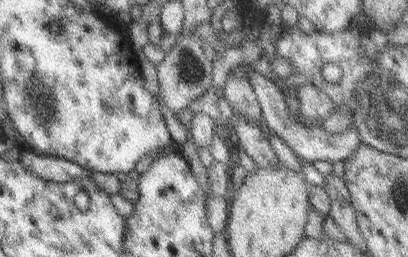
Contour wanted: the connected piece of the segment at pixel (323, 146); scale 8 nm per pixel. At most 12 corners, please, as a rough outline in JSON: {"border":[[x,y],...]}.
{"border":[[247,79],[268,130],[296,157],[332,164],[360,145],[355,129],[329,134],[289,116],[273,80]]}

